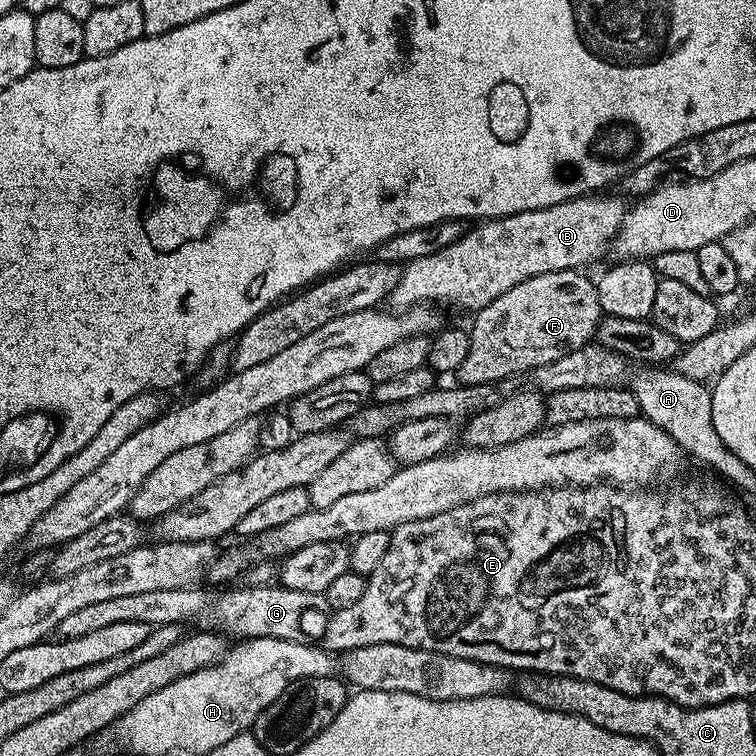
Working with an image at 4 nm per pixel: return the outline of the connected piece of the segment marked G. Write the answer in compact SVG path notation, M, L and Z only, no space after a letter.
M193 586L178 590L150 590L147 594L126 594L122 598L109 598L107 602L93 602L91 606L82 606L82 610L74 610L74 614L62 618L62 622L58 622L55 635L70 640L82 638L82 634L91 634L113 622L142 622L157 626L168 623L184 624L188 620L193 620L196 626L204 630L215 630L229 637L240 636L236 638L300 640L304 637L316 642L326 634L330 609L328 599L321 593L290 590L283 586L238 587L240 588L236 590L232 588L221 591L224 593L217 600L211 600L203 592L203 587Z

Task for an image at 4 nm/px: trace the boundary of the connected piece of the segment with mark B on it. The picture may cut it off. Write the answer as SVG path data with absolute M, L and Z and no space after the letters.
M578 194L573 200L558 202L558 206L477 223L458 242L446 246L446 250L434 250L426 258L409 260L403 265L387 303L392 303L396 310L440 304L479 310L518 286L518 282L526 282L526 278L558 270L583 269L583 264L594 263L611 249L612 239L624 221L625 197L604 195L608 194Z

